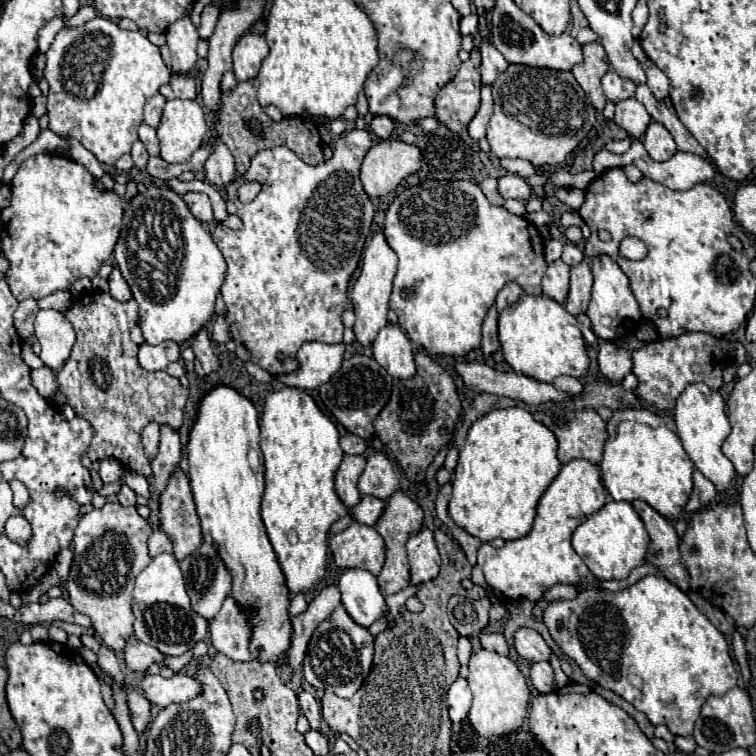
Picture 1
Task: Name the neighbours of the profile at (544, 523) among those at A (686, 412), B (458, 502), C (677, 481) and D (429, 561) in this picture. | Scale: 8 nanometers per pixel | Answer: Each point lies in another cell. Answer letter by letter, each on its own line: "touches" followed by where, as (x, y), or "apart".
A: apart
B: touches (537, 506)
C: touches (602, 481)
D: apart

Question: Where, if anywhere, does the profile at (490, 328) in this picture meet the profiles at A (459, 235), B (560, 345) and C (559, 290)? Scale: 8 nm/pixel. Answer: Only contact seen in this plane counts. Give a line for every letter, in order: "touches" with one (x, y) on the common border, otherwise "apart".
A: touches (482, 324)
B: touches (498, 333)
C: apart

